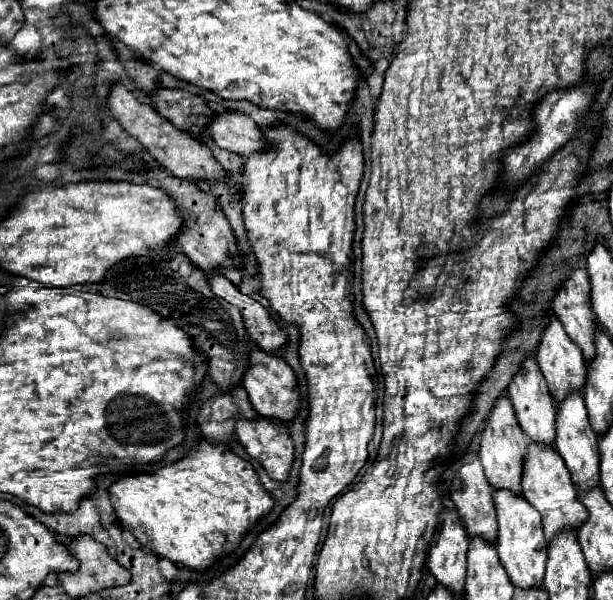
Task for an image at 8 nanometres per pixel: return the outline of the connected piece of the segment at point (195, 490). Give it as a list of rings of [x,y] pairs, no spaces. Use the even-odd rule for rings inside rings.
[[[199,444],[187,458],[163,466],[163,470],[119,478],[109,492],[121,526],[135,530],[137,540],[157,556],[195,572],[205,572],[219,558],[233,554],[245,534],[275,506],[275,500],[263,488],[255,468],[235,456],[225,444]]]

